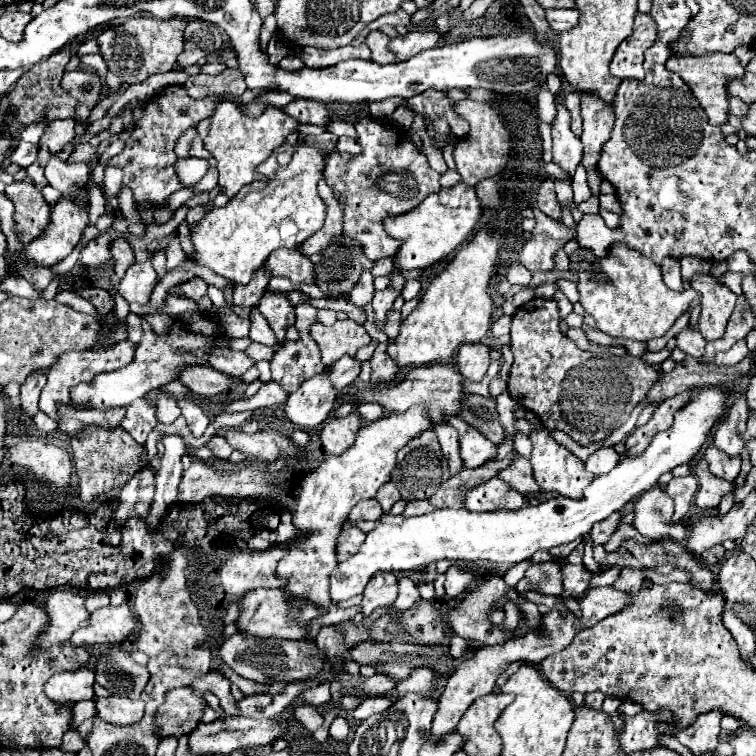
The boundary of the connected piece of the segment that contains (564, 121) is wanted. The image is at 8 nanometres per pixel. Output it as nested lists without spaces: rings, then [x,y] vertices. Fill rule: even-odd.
[[[562,96],[556,100],[558,116],[552,124],[552,138],[554,138],[554,162],[572,178],[580,160],[582,160],[582,142],[574,136],[568,122],[568,110],[562,106]]]

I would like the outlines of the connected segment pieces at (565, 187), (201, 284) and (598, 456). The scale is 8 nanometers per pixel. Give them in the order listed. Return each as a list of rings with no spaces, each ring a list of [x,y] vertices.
[[[554,178],[554,184],[556,184],[556,194],[558,194],[560,206],[564,206],[568,202],[568,206],[574,210],[576,206],[574,206],[574,200],[572,200],[572,188],[570,188],[570,184],[564,182],[564,180],[556,180],[556,178]]]
[[[192,278],[192,280],[184,282],[184,284],[180,284],[180,290],[184,292],[186,298],[192,298],[196,302],[196,300],[200,300],[206,294],[208,284],[202,278]]]
[[[598,448],[594,454],[588,456],[586,470],[592,472],[594,476],[602,476],[602,474],[608,474],[618,462],[620,462],[620,456],[616,454],[614,448]]]

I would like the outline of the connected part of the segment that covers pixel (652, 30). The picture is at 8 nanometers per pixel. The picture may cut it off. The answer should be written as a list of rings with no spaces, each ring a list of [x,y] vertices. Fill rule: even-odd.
[[[636,14],[634,34],[616,50],[610,70],[620,80],[644,80],[644,52],[656,40],[656,26],[650,14]]]

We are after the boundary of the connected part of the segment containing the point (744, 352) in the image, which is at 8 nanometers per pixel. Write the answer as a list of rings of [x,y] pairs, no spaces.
[[[740,340],[740,342],[736,342],[730,350],[726,350],[726,352],[718,352],[716,354],[716,358],[714,358],[714,362],[718,364],[718,366],[732,366],[732,364],[738,364],[740,360],[744,360],[746,356],[748,356],[748,348],[746,348],[746,340]]]

